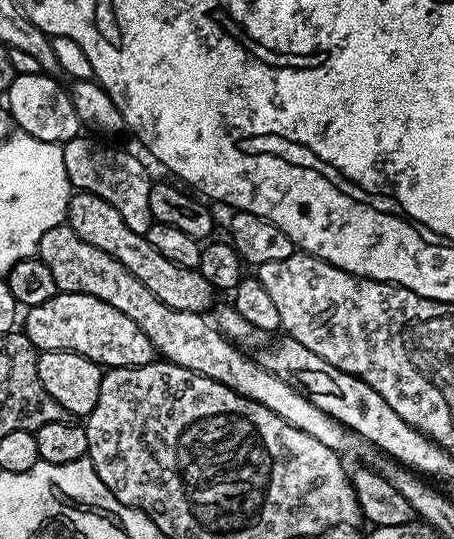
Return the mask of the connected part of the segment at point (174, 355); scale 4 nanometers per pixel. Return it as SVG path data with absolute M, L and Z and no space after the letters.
M67 225L47 229L43 233L43 241L39 241L39 258L44 262L55 279L58 292L78 291L91 297L99 297L99 301L107 301L111 309L119 309L126 317L131 317L157 350L158 356L164 362L174 363L183 369L191 369L203 377L211 377L211 381L219 381L227 385L235 393L271 409L287 425L295 425L295 429L303 429L307 437L315 437L315 441L323 441L327 449L338 453L346 453L355 444L350 432L341 426L335 417L323 413L323 409L311 405L308 395L295 390L287 381L275 377L260 362L248 359L235 343L226 339L212 322L205 320L206 316L199 311L184 311L171 309L171 305L163 305L139 277L135 277L119 261L115 261L103 249L95 249L95 245L87 245Z

